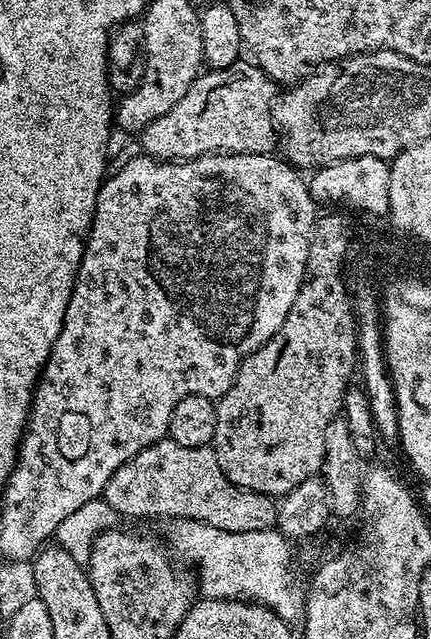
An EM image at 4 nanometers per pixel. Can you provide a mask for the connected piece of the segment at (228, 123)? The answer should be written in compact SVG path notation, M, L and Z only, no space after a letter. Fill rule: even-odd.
M241 58L229 68L204 71L165 116L140 133L142 151L158 161L190 160L216 152L270 153L277 144L272 107L278 96L278 85L248 59Z

